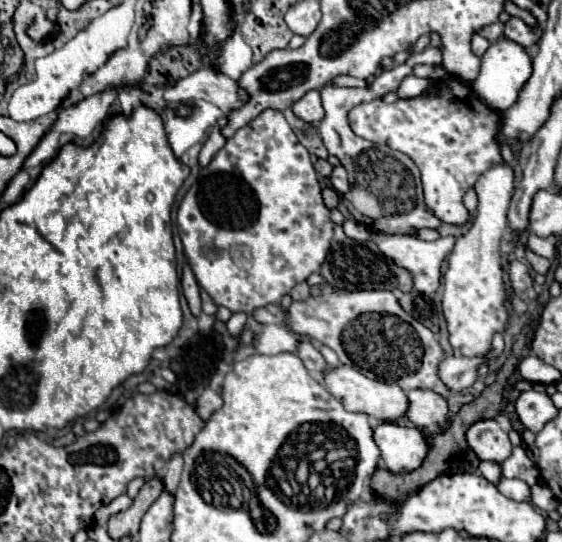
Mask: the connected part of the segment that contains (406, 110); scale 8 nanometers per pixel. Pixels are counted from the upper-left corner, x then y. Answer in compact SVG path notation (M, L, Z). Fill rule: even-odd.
M456 76L434 80L432 90L416 98L396 100L394 104L372 100L350 112L350 126L354 134L374 144L386 144L400 150L414 160L420 168L426 208L440 222L452 226L464 226L470 218L462 204L466 190L472 188L490 166L504 162L496 140L500 120L502 114L488 108L474 96L470 84Z

